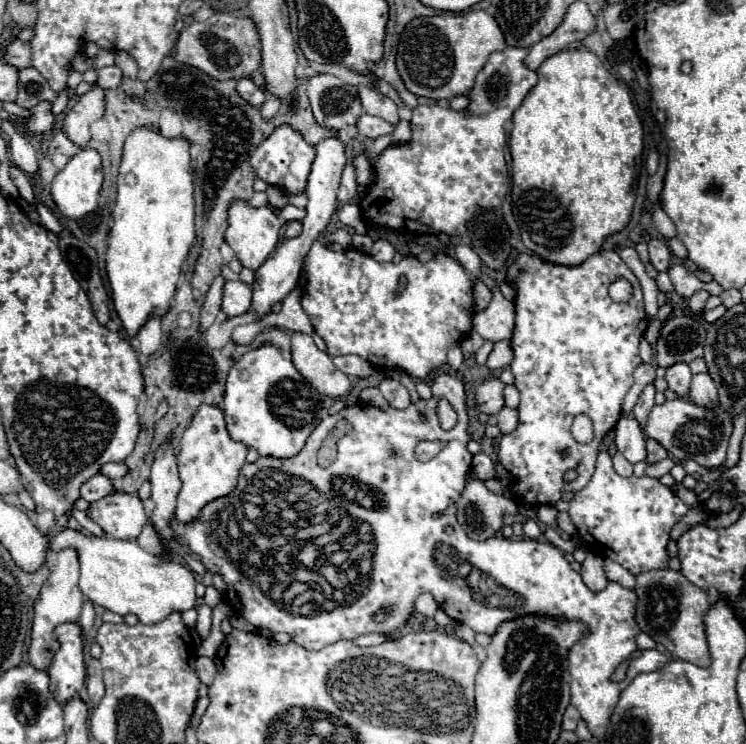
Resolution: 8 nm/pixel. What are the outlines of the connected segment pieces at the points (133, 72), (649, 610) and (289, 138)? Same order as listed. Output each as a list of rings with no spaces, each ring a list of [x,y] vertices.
[[[123,50],[115,52],[115,66],[119,66],[125,76],[129,76],[133,80],[137,78],[137,62],[127,52],[123,52]]]
[[[651,570],[637,574],[635,592],[639,598],[635,612],[639,628],[645,634],[649,634],[655,642],[663,644],[677,658],[707,668],[711,664],[703,624],[703,614],[709,608],[707,594],[695,584],[691,584],[681,572],[675,570]]]
[[[281,124],[251,154],[251,166],[263,182],[271,186],[281,186],[283,190],[287,190],[287,194],[303,194],[307,188],[307,178],[311,172],[313,158],[315,158],[315,148],[305,142],[303,134],[291,128],[289,124]]]

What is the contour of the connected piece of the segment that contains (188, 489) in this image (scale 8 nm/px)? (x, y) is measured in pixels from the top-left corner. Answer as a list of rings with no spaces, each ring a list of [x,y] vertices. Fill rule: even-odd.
[[[199,406],[199,410],[193,414],[191,424],[183,432],[181,452],[177,456],[183,488],[177,496],[175,518],[187,524],[199,516],[199,510],[207,502],[229,494],[237,486],[239,470],[245,464],[245,456],[247,456],[247,446],[235,442],[229,436],[225,428],[223,410],[219,406]]]

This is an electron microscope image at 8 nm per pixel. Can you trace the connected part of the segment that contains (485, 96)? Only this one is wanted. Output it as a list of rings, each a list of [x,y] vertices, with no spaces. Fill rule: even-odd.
[[[507,46],[501,52],[493,52],[485,64],[485,68],[477,74],[477,82],[469,92],[471,104],[469,112],[455,112],[443,106],[417,106],[411,118],[411,140],[401,146],[389,146],[381,152],[379,158],[373,160],[373,168],[377,172],[377,182],[369,186],[365,198],[361,200],[361,212],[367,222],[377,222],[399,232],[411,234],[463,234],[465,224],[475,216],[477,206],[481,208],[499,208],[505,194],[511,190],[509,172],[505,164],[505,144],[507,136],[503,132],[503,124],[511,120],[513,112],[521,106],[523,98],[535,86],[537,72],[525,66],[527,48]],[[373,202],[379,202],[381,210],[373,210]]]

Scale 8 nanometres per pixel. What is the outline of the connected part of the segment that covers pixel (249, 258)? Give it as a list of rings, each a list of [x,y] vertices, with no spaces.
[[[233,202],[229,208],[231,208],[229,210],[229,228],[225,232],[225,240],[235,250],[239,262],[249,270],[257,270],[267,260],[267,256],[277,248],[279,230],[285,222],[291,220],[301,221],[306,216],[305,209],[297,208],[291,204],[284,207],[278,216],[273,214],[273,210],[269,206],[251,208],[245,202]]]

